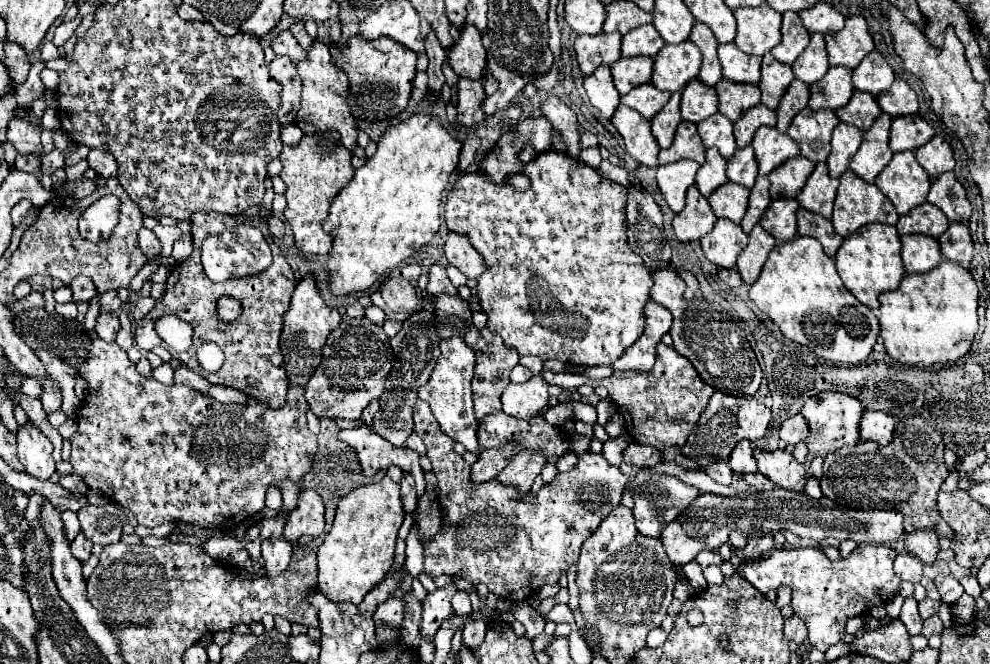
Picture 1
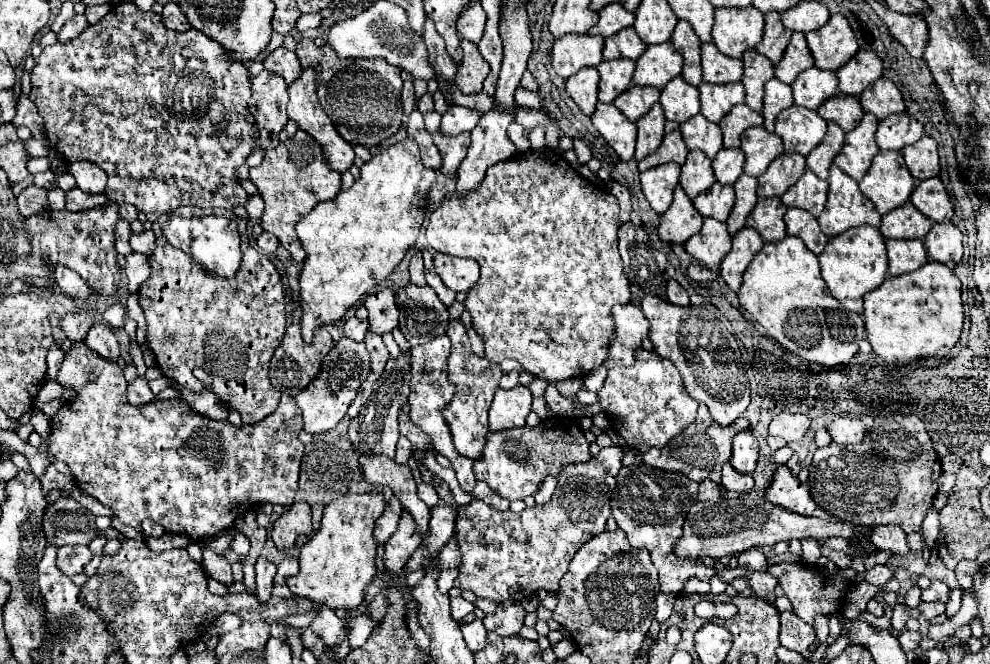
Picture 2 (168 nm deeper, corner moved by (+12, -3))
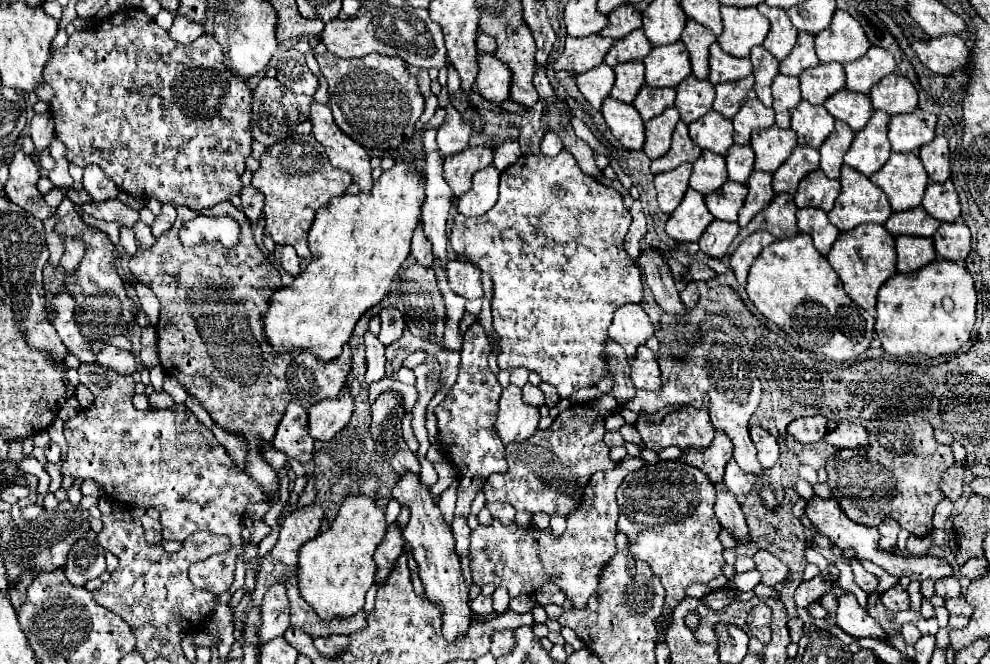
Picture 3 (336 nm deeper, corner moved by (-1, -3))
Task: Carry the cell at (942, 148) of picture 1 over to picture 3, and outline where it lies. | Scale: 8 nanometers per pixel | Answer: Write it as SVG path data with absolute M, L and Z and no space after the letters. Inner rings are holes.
M937 136L931 140L931 144L925 144L919 152L919 158L933 182L945 182L951 174L949 168L949 142L943 136Z

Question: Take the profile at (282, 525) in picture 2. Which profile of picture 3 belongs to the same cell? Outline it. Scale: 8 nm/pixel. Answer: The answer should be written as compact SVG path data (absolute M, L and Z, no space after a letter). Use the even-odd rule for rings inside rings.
M315 504L299 508L293 514L289 514L281 524L279 540L271 550L271 556L283 564L297 564L299 548L319 534L321 522L323 510Z

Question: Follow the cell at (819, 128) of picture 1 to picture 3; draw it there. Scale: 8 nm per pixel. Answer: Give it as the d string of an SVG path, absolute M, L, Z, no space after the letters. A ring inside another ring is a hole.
M801 100L791 110L791 128L799 136L799 146L819 148L823 140L833 132L835 118L825 110L825 106L813 106Z

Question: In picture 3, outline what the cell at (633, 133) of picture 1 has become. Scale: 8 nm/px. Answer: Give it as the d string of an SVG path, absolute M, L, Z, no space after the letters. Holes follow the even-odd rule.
M607 98L601 114L613 132L613 136L627 148L627 150L641 150L645 144L645 126L643 118L631 104L623 104L615 98Z

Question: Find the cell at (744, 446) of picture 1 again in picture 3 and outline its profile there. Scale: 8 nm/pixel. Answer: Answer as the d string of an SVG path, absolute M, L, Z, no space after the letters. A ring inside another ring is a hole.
M751 426L749 432L751 432L751 440L753 440L755 448L757 448L757 458L759 458L761 466L771 468L779 458L777 440L761 426Z

